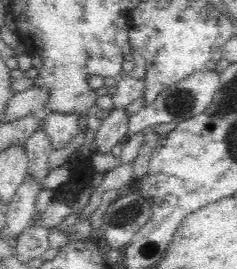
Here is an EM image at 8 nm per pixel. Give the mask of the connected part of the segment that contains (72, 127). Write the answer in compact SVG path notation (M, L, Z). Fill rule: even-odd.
M48 111L41 116L43 130L48 134L49 141L51 141L55 151L67 146L67 143L79 134L79 116L76 114Z

